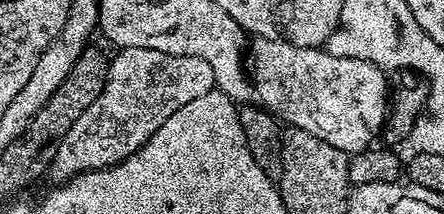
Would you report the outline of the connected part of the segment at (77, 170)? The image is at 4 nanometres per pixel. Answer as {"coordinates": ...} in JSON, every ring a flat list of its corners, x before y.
{"coordinates":[[128,48,115,55,106,67,106,83,100,96,80,112,76,124,58,141,58,151,48,171,55,183,120,164,141,148,172,112,180,112,196,96,215,89,212,68,196,56,172,56,152,48]]}

